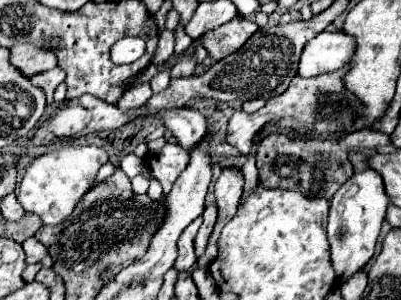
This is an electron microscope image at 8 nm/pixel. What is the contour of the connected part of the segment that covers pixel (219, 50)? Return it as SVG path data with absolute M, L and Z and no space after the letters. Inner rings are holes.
M234 18L222 24L220 28L206 32L202 36L202 46L214 60L222 60L232 52L240 50L256 30L258 30L256 22L246 18Z

